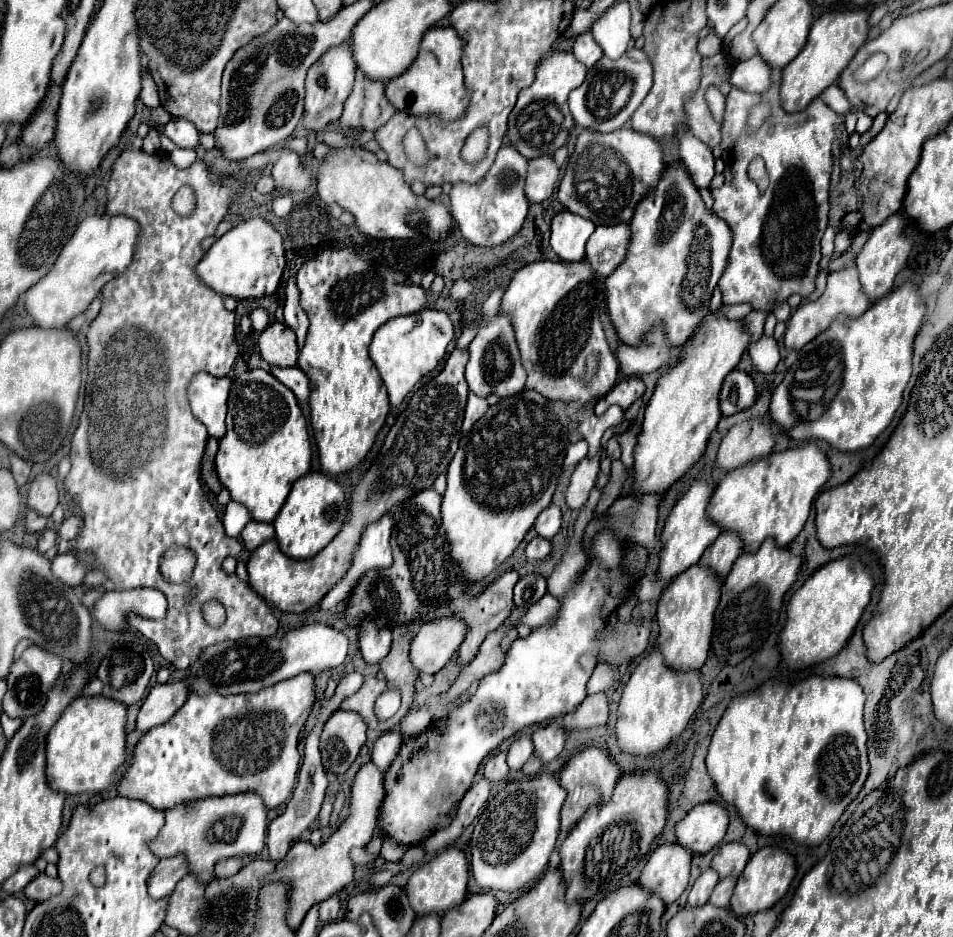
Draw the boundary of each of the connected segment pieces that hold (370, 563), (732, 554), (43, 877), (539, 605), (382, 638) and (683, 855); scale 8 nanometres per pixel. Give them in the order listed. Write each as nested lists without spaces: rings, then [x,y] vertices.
[[[384,515],[378,523],[372,523],[362,533],[362,539],[358,543],[358,549],[354,553],[354,561],[350,571],[344,575],[344,579],[320,601],[316,611],[320,615],[330,615],[328,611],[334,609],[352,589],[352,583],[356,583],[366,571],[370,569],[388,569],[392,565],[392,551],[390,551],[390,533],[392,533],[392,517]]]
[[[722,531],[722,535],[704,551],[700,563],[714,569],[720,577],[726,577],[740,553],[742,539],[734,531]]]
[[[40,873],[32,883],[28,883],[28,887],[24,887],[24,897],[32,899],[32,901],[46,901],[54,895],[60,893],[60,881],[48,877],[46,873]]]
[[[546,593],[540,601],[536,601],[536,603],[530,607],[528,613],[524,615],[524,617],[530,621],[530,623],[526,623],[526,625],[530,625],[530,627],[540,627],[540,625],[552,621],[554,615],[556,615],[556,611],[558,611],[558,599],[554,599],[552,595]]]
[[[364,621],[360,627],[360,651],[368,665],[378,665],[390,651],[390,631],[378,629],[372,621]]]
[[[658,845],[642,869],[640,885],[662,897],[666,905],[676,901],[690,881],[692,853],[678,845]]]

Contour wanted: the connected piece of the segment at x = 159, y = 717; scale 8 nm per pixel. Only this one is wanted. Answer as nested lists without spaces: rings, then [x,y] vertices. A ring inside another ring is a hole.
[[[184,679],[164,683],[164,685],[154,685],[144,699],[138,719],[136,719],[136,729],[140,733],[150,731],[156,725],[166,723],[188,699],[188,683]]]

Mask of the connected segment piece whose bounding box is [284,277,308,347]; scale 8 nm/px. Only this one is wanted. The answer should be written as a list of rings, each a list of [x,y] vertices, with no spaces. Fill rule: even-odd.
[[[290,277],[286,283],[286,297],[284,297],[284,323],[296,333],[298,345],[304,345],[304,337],[308,331],[308,315],[300,307],[300,291],[296,287],[296,279]]]

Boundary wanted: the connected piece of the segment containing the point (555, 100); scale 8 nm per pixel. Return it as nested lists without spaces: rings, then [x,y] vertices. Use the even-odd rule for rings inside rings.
[[[552,51],[548,57],[544,57],[536,69],[534,83],[520,91],[518,103],[512,109],[510,121],[508,121],[508,139],[512,147],[520,151],[528,161],[536,159],[540,155],[554,155],[568,139],[570,129],[574,127],[574,121],[568,111],[568,93],[582,85],[586,77],[586,67],[574,59],[570,51]]]

